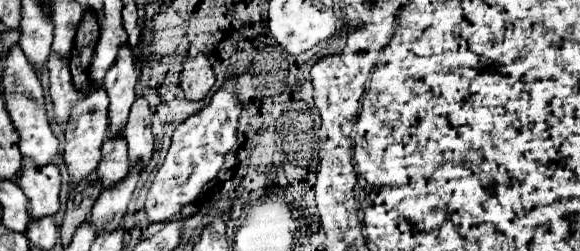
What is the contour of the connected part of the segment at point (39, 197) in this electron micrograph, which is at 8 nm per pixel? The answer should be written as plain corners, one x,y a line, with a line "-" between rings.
23,162
17,178
19,188
23,188
27,200
29,200
29,212
33,220
39,220
43,216
53,216
59,210
59,188
61,188
61,176
59,168
55,164
45,164
43,168
35,168
35,164

